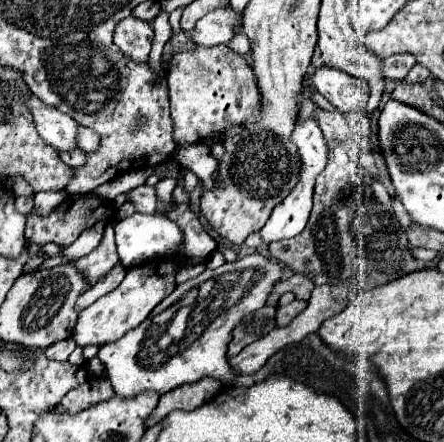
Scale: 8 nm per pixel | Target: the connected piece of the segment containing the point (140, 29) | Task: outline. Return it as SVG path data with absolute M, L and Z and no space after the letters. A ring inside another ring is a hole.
M129 17L115 29L115 45L133 61L147 61L153 41L153 27L147 21Z

